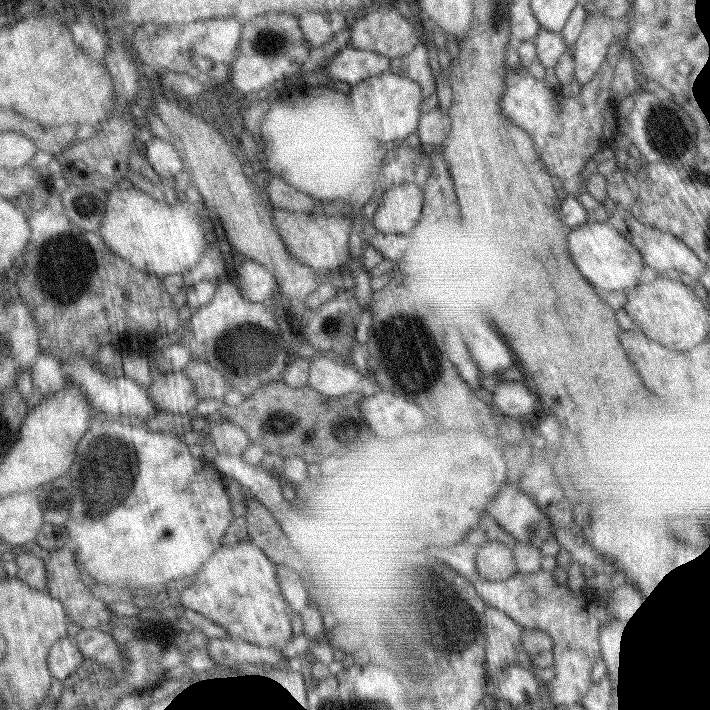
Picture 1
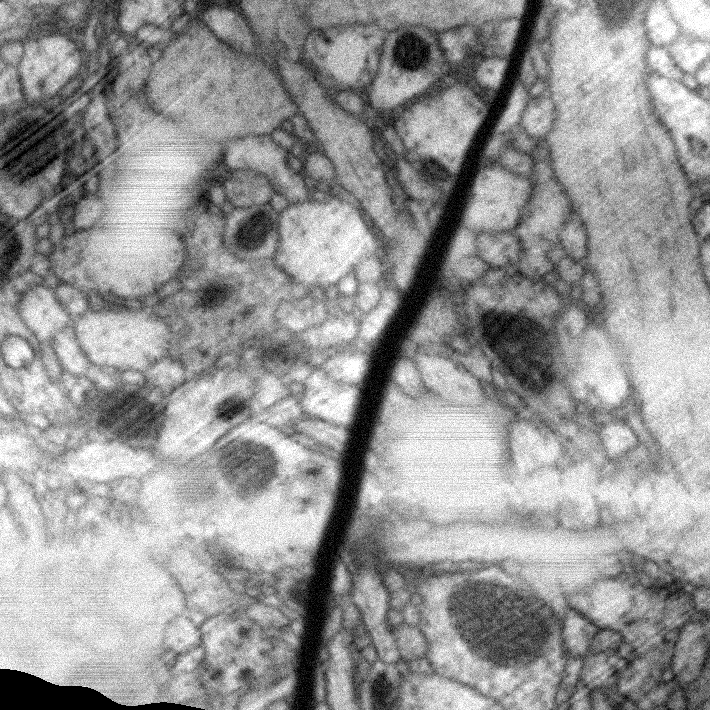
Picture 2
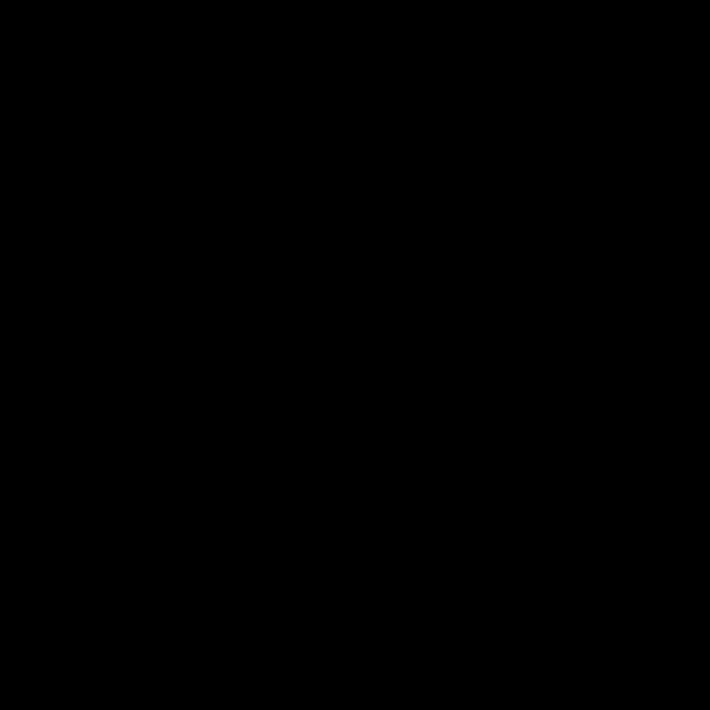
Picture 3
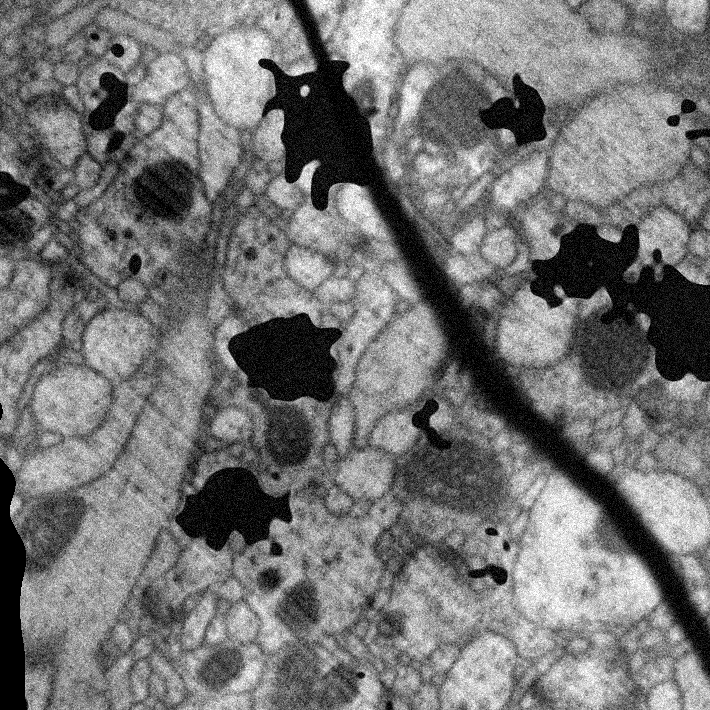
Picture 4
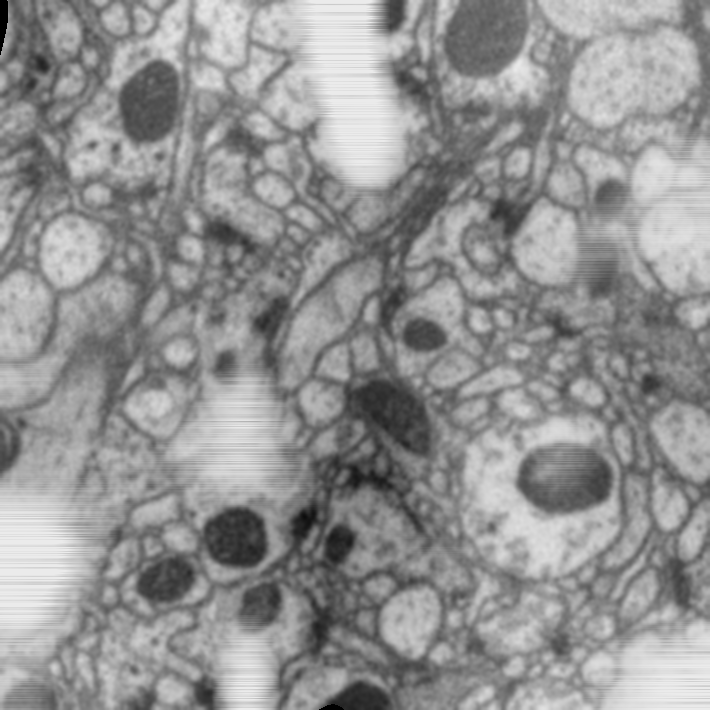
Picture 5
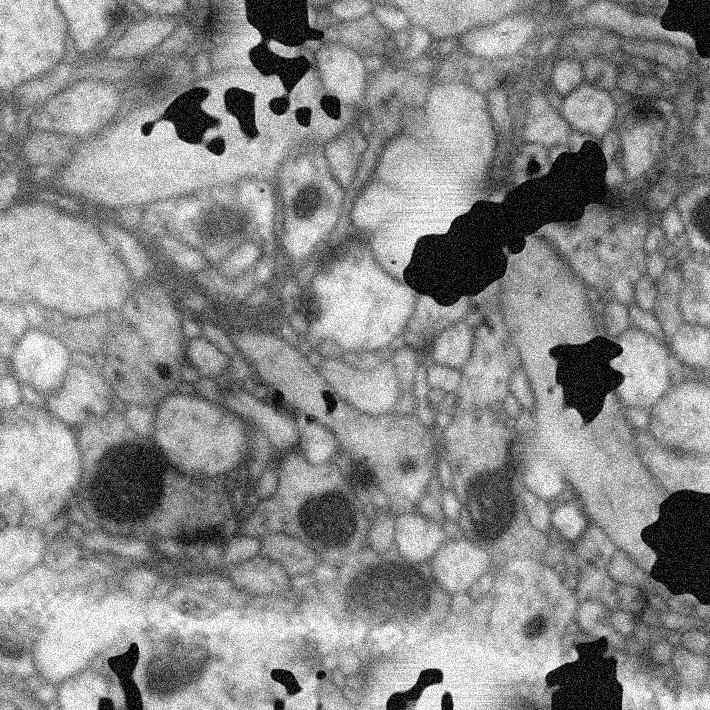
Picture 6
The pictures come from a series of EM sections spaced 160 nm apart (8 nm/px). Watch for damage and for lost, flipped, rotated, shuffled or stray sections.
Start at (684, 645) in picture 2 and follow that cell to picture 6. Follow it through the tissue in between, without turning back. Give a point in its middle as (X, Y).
(695, 670)

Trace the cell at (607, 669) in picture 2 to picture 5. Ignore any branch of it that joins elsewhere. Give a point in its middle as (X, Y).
(172, 690)

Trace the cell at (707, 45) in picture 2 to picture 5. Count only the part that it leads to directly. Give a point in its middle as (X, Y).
(116, 20)

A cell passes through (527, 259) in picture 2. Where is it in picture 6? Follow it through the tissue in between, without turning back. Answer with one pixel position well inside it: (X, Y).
(484, 378)

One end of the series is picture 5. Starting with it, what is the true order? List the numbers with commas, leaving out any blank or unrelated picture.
5, 4, 6, 1, 2

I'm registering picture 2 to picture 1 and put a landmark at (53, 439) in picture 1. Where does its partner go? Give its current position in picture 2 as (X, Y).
(181, 425)

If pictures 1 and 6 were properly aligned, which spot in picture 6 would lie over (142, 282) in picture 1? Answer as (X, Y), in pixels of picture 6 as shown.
(215, 481)

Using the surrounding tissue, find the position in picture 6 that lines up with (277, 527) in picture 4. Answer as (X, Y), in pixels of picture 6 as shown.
(523, 586)

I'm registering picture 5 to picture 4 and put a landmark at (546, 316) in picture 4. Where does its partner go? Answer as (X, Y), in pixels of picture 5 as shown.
(538, 234)

